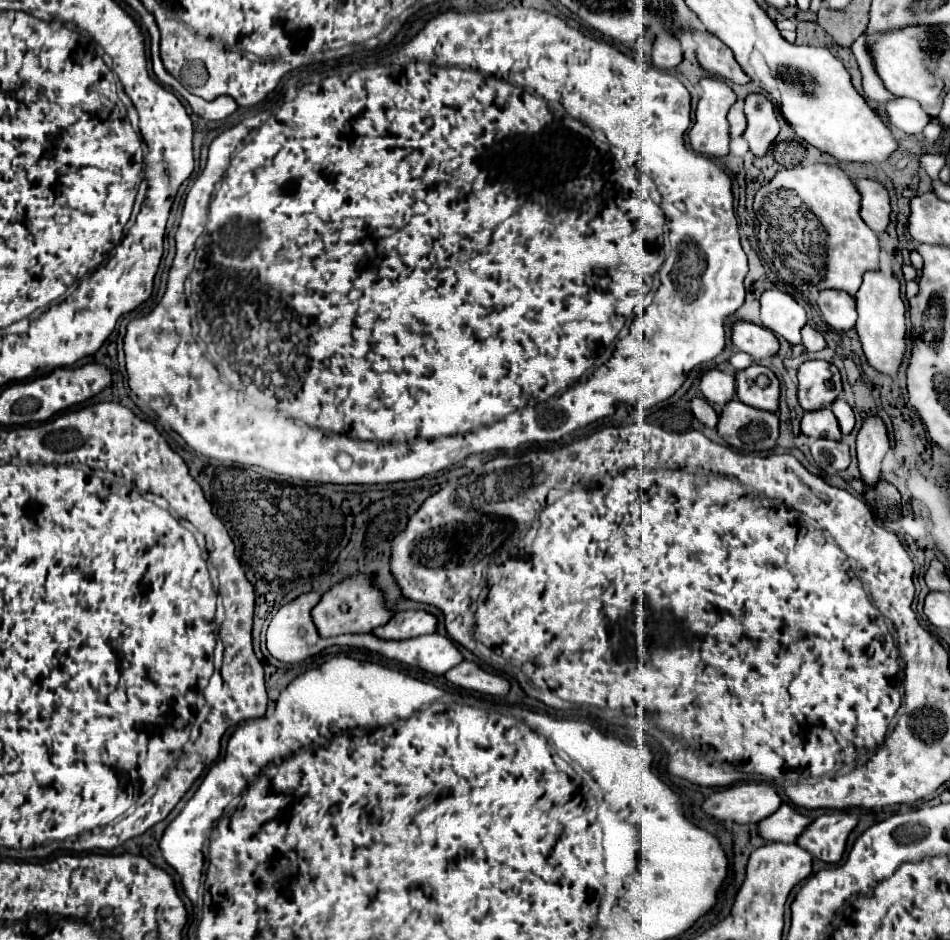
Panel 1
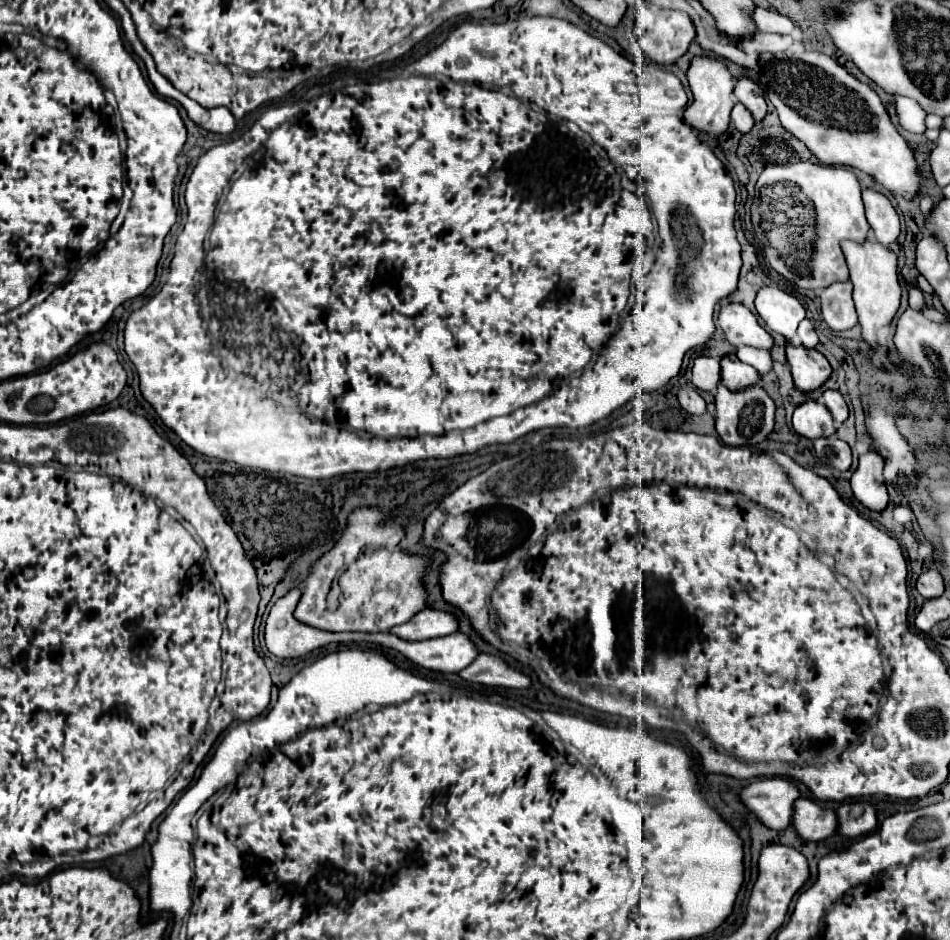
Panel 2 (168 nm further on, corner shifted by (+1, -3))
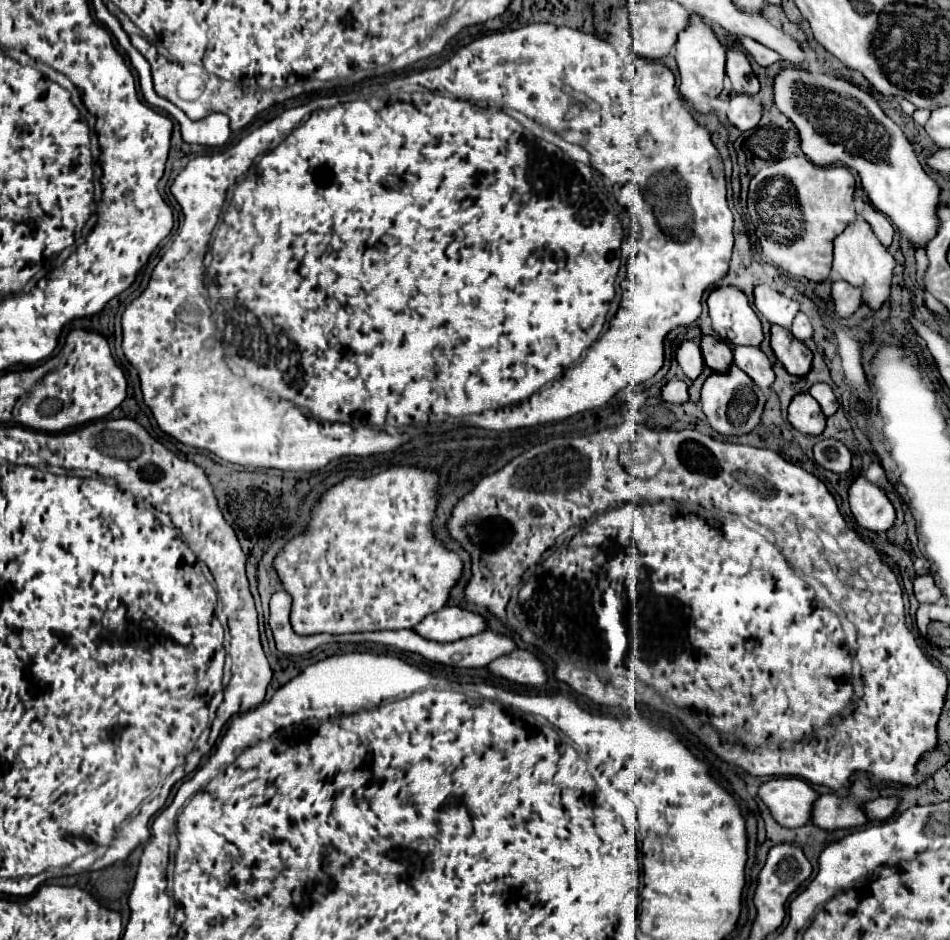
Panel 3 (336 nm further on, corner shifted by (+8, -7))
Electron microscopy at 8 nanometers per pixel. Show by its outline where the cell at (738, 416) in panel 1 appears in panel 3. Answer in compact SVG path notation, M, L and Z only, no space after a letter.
M730 367L728 373L712 373L704 387L702 387L702 409L708 417L710 427L720 435L748 435L754 431L754 427L760 423L762 411L766 405L766 397L760 387L754 387L750 383L750 377L746 377L738 367Z

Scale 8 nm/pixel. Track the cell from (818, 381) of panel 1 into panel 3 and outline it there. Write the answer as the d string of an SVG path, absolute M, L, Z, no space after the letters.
M772 325L772 351L790 375L806 377L812 371L812 351L788 329Z

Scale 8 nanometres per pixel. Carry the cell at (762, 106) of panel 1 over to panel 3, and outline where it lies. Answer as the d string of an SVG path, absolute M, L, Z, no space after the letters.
M730 49L726 53L726 75L732 83L734 93L738 95L752 95L756 97L756 93L760 91L758 79L752 73L750 61L746 57L746 53L742 53L740 49Z

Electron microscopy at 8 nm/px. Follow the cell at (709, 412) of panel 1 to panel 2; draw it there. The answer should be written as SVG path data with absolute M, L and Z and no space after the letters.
M683 385L683 387L679 389L679 393L677 393L677 399L679 399L681 407L683 407L687 413L691 413L691 415L701 415L701 413L705 413L705 401L703 401L703 397L699 395L699 391L697 391L695 387Z

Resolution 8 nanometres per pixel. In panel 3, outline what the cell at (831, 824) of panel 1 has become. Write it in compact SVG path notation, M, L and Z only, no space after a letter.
M878 797L878 799L866 801L866 803L864 803L864 811L866 811L868 821L884 821L884 819L888 819L888 817L894 813L896 805L898 805L896 799Z

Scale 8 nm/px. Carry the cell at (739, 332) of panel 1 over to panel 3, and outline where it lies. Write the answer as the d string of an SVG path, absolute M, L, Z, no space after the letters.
M718 287L708 297L708 309L712 329L728 345L752 345L762 343L762 325L748 299L734 287Z

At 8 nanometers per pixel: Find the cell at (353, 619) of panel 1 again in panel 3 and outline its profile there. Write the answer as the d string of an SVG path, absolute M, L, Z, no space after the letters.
M390 467L370 479L354 479L348 477L342 483L334 485L328 489L322 499L316 503L310 527L294 537L274 559L274 565L278 569L280 581L284 589L292 597L292 613L290 613L290 623L298 635L316 635L316 633L358 633L358 631L382 631L382 629L408 629L408 627L398 627L398 625L418 625L426 615L438 611L444 607L448 601L448 591L456 583L456 579L462 573L462 559L454 553L444 549L430 533L430 521L434 517L436 509L436 485L438 485L438 475L434 475L428 469L416 469L416 467Z

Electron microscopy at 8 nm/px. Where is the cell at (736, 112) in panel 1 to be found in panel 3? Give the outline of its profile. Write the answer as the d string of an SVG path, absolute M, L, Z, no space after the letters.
M736 95L736 97L730 99L726 117L740 131L754 129L758 125L758 121L760 121L760 103L750 99L750 97Z

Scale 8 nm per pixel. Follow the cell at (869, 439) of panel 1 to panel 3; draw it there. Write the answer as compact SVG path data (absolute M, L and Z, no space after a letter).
M864 475L856 477L848 489L850 511L860 527L884 533L894 525L894 507L880 487Z

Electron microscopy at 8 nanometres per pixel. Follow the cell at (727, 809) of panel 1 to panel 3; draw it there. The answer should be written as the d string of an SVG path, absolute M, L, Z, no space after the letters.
M778 777L778 779L770 779L766 783L762 783L758 787L758 797L764 801L764 805L768 807L770 815L774 817L774 821L786 829L794 829L794 827L802 827L810 821L810 811L812 811L812 803L816 801L816 793L814 789L798 779L798 777Z

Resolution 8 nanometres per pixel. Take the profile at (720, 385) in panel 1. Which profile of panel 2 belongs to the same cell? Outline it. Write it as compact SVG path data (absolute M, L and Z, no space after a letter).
M697 357L693 363L693 385L701 391L715 393L717 383L721 379L721 367L719 361L713 357Z

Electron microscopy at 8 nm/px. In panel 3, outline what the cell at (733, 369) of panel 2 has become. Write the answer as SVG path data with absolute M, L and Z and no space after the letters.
M702 337L700 349L704 355L704 363L714 371L714 373L726 373L734 359L732 359L732 349L714 337Z

